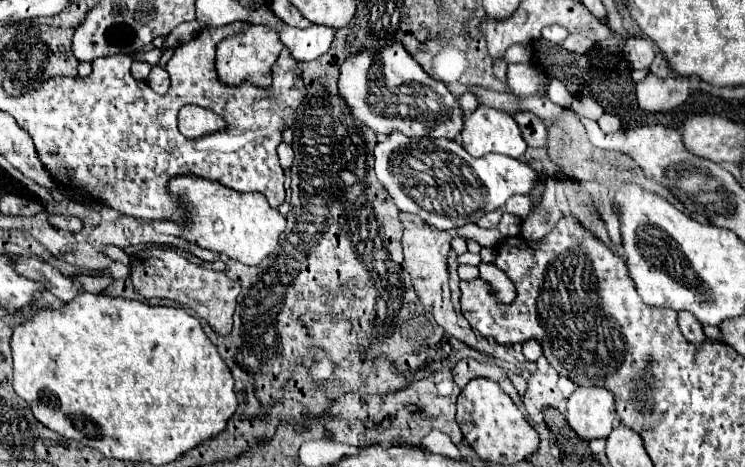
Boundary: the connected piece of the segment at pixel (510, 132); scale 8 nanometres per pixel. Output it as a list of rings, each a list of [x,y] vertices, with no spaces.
[[[480,106],[476,112],[464,116],[462,144],[476,158],[490,152],[522,158],[528,148],[516,120],[508,112],[488,106]]]

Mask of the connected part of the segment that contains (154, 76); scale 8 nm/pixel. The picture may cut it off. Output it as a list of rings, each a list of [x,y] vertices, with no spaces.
[[[154,66],[150,76],[148,76],[148,86],[156,92],[156,94],[166,94],[170,88],[170,76],[166,72],[164,66]]]

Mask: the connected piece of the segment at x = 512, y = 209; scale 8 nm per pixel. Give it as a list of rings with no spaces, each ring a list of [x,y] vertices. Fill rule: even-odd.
[[[512,196],[506,202],[506,212],[516,214],[520,218],[526,218],[530,210],[532,210],[532,198],[528,198],[528,196]]]

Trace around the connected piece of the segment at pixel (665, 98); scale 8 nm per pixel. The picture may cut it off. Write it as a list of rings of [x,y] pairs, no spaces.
[[[648,74],[640,84],[636,84],[636,98],[646,112],[666,112],[674,110],[688,98],[688,78],[668,76],[664,80]]]

